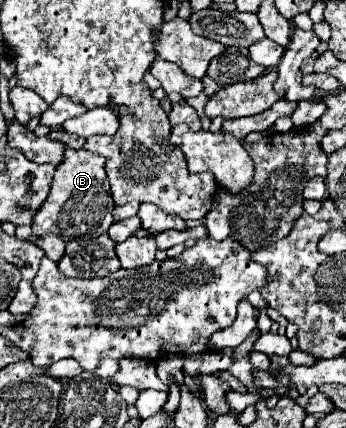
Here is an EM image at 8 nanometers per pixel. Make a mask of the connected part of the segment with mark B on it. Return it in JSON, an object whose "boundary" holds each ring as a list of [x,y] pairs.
{"boundary":[[[67,148],[63,162],[57,166],[51,192],[39,212],[33,216],[33,234],[45,236],[49,232],[61,236],[65,242],[69,240],[85,240],[85,238],[97,238],[101,234],[107,234],[109,226],[113,224],[111,210],[115,208],[111,200],[109,180],[105,176],[105,158],[99,154],[93,154],[85,148],[71,150]]]}

